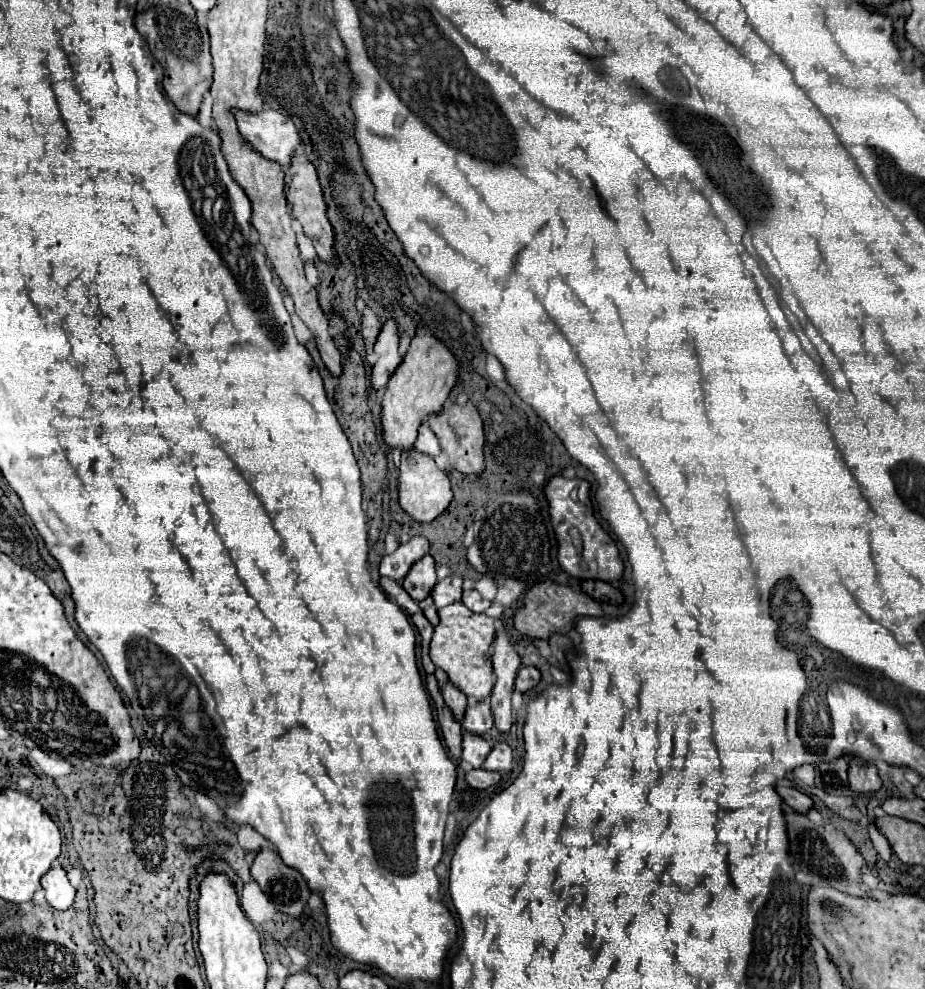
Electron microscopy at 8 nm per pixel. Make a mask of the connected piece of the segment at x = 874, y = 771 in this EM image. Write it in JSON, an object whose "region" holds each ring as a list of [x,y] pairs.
{"region":[[[852,764],[848,770],[848,784],[856,794],[874,794],[882,786],[878,768],[874,764]]]}

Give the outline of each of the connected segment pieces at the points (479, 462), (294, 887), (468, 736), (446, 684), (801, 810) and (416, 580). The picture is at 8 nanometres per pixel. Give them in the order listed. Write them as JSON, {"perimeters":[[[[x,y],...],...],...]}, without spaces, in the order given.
{"perimeters":[[[[466,402],[466,404],[452,404],[448,410],[444,410],[438,416],[428,418],[428,426],[432,428],[432,432],[438,436],[442,452],[448,454],[450,464],[456,472],[462,472],[470,478],[478,478],[486,464],[484,464],[484,454],[482,454],[482,446],[484,446],[484,428],[482,428],[482,420],[478,410],[474,408],[474,404]]],[[[260,850],[256,854],[250,876],[258,882],[262,892],[272,898],[276,910],[288,916],[300,916],[312,894],[300,874],[284,866],[274,850]]],[[[464,732],[464,740],[462,740],[462,760],[466,760],[468,764],[472,764],[472,768],[480,768],[484,758],[490,752],[490,744],[472,732]]],[[[437,668],[434,675],[437,682],[440,682],[440,690],[442,690],[442,694],[444,694],[444,700],[448,702],[448,708],[452,710],[454,718],[456,718],[458,722],[462,722],[464,712],[466,712],[466,704],[468,704],[466,694],[462,694],[462,692],[450,682],[450,678],[448,678],[448,674],[446,674],[444,670]]],[[[778,786],[776,788],[778,794],[784,798],[784,802],[798,814],[808,814],[814,808],[814,802],[808,794],[796,790],[796,788],[786,788],[786,786]]],[[[426,554],[422,558],[422,562],[416,562],[416,566],[412,566],[412,570],[408,572],[408,578],[404,578],[402,586],[416,602],[420,602],[426,596],[430,596],[436,582],[438,582],[438,578],[436,578],[434,558],[430,554]]]]}

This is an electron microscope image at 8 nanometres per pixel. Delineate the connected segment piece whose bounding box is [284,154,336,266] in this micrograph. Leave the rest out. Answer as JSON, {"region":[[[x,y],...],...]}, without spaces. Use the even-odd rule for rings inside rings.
{"region":[[[294,154],[292,156],[292,164],[284,174],[284,184],[286,184],[284,194],[286,194],[286,200],[290,204],[292,216],[302,224],[306,238],[312,240],[312,244],[314,244],[314,248],[318,252],[318,258],[336,266],[336,258],[334,258],[334,250],[332,250],[332,246],[334,246],[334,230],[332,230],[332,226],[330,226],[330,222],[326,218],[326,202],[322,198],[316,168],[308,160],[306,154]]]}

